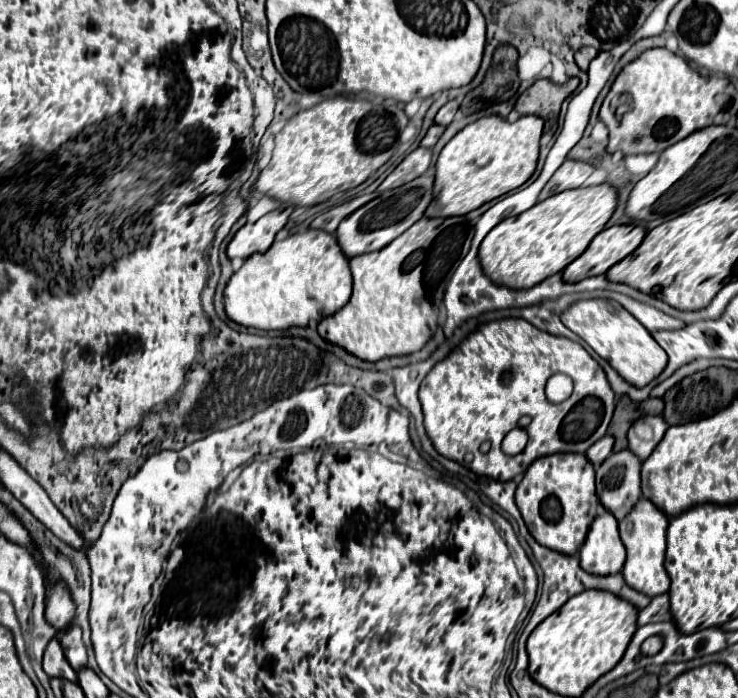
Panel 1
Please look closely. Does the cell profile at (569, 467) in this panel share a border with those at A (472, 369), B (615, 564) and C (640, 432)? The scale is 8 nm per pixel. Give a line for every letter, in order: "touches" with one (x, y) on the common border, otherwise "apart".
A: touches (553, 453)
B: touches (586, 535)
C: apart

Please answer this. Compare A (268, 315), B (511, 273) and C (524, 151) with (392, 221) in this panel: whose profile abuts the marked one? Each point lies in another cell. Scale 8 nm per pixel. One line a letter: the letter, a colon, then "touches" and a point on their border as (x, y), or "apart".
A: touches (341, 248)
B: apart
C: touches (432, 197)

